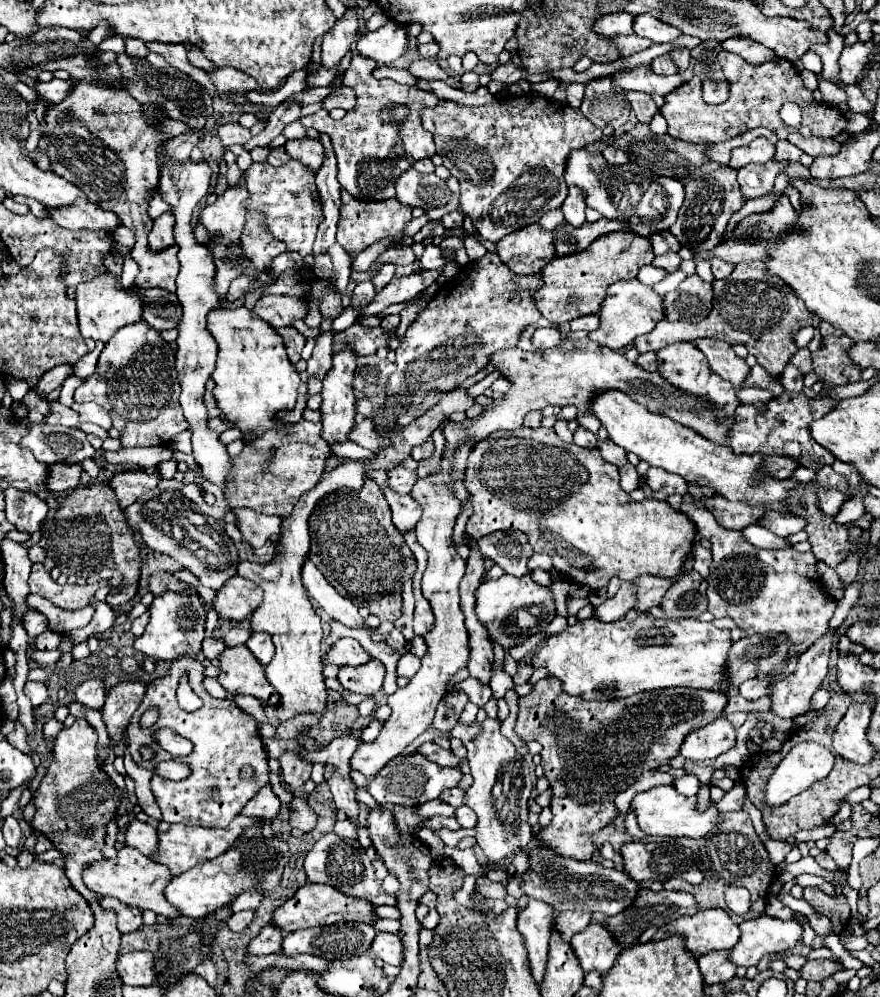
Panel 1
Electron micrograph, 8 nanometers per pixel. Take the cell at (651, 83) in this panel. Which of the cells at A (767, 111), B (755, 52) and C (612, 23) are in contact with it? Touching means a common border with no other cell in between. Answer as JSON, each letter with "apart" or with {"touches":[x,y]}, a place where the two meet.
{"A":{"touches":[674,89]},"B":"apart","C":"apart"}

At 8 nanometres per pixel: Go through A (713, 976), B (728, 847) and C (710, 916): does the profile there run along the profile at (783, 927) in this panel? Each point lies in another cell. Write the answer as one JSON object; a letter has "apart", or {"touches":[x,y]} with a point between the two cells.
{"A":{"touches":[731,960]},"B":{"touches":[752,917]},"C":{"touches":[738,937]}}

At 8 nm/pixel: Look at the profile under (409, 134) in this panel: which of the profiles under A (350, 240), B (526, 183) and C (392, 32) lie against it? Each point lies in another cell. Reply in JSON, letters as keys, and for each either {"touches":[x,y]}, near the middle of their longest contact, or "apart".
{"A":{"touches":[360,197]},"B":{"touches":[425,128]},"C":{"touches":[367,57]}}

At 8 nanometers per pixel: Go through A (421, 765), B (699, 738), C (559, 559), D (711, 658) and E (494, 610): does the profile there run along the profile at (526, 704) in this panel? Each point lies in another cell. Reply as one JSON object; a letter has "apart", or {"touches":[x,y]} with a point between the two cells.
{"A":"apart","B":{"touches":[695,730]},"C":"apart","D":{"touches":[627,696]},"E":"apart"}

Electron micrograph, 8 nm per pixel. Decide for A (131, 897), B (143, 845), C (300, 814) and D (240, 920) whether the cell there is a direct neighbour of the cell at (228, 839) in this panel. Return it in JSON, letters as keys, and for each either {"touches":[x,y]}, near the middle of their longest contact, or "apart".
{"A":{"touches":[161,864]},"B":{"touches":[157,844]},"C":"apart","D":"apart"}

